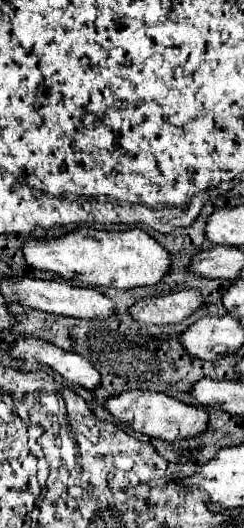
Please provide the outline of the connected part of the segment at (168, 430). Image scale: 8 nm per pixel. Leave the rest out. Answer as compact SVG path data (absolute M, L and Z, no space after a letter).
M127 390L117 396L109 396L105 400L105 410L115 416L123 426L131 428L137 434L149 438L163 438L163 440L179 440L189 438L205 430L207 426L207 412L197 406L179 402L165 392L151 392L151 390Z

